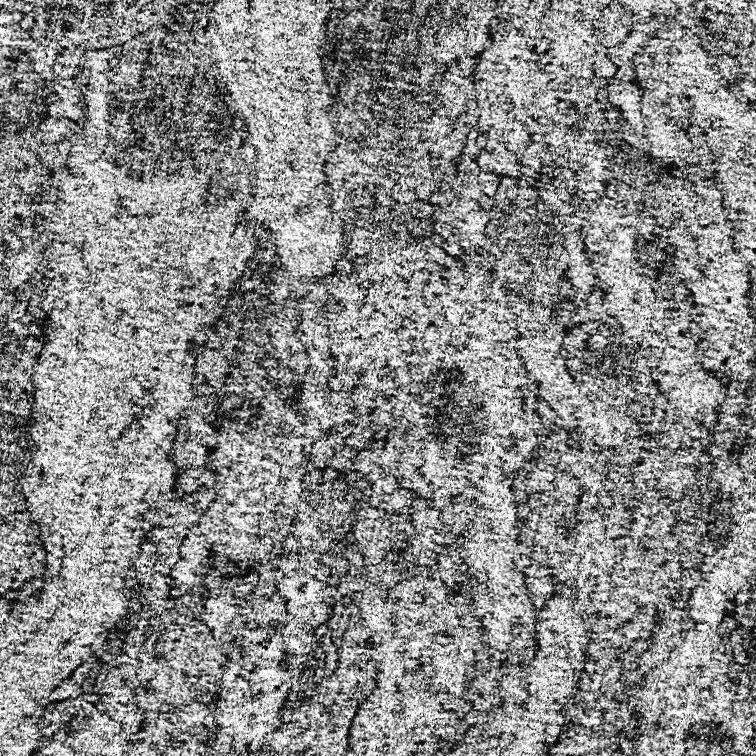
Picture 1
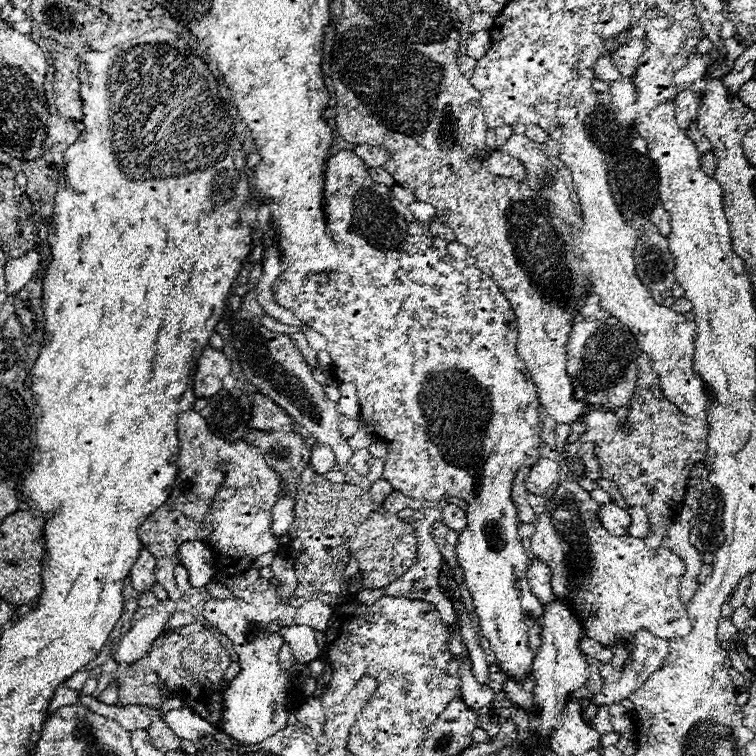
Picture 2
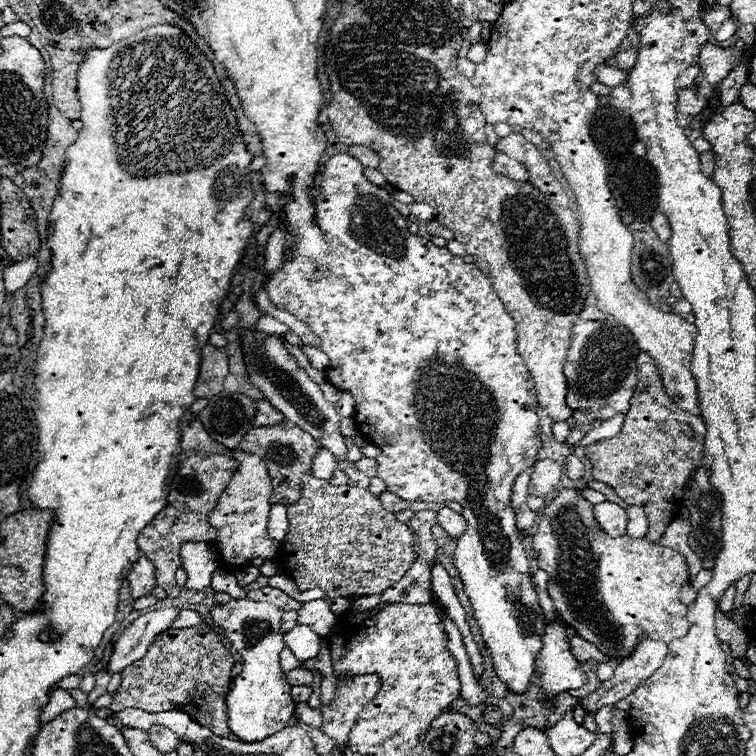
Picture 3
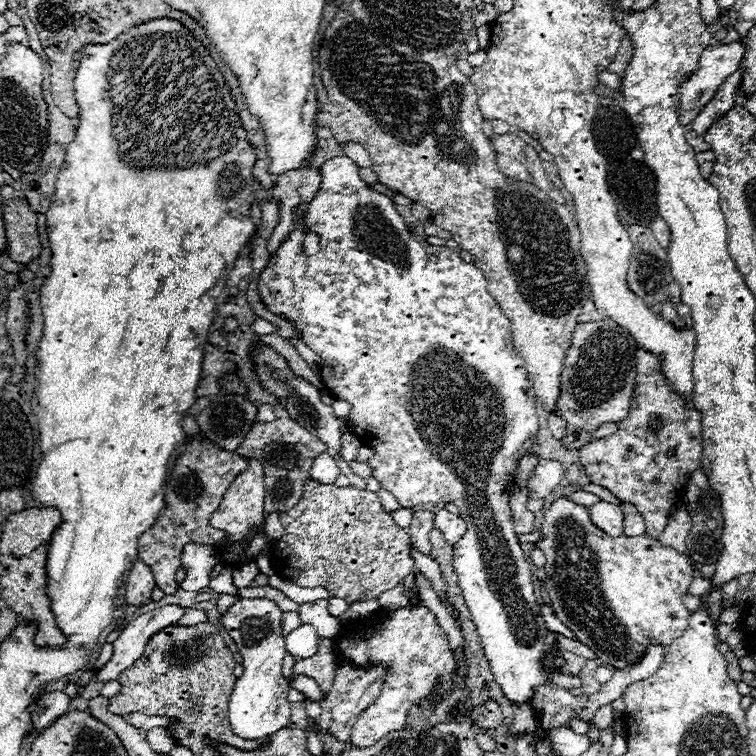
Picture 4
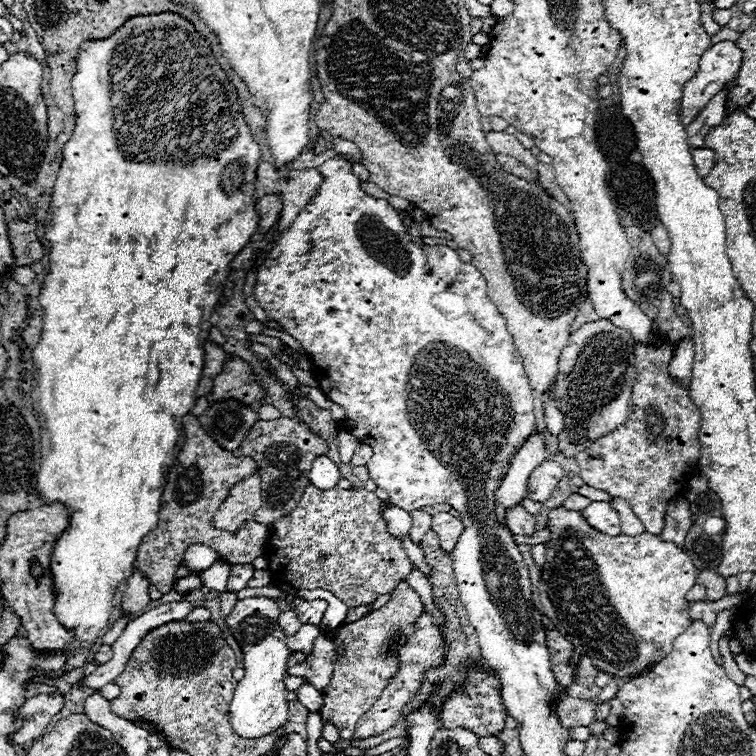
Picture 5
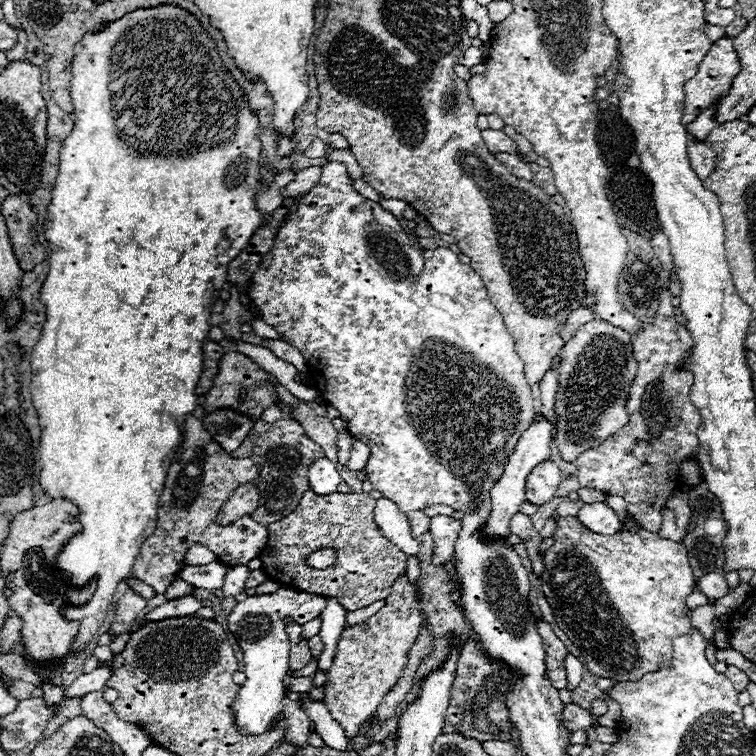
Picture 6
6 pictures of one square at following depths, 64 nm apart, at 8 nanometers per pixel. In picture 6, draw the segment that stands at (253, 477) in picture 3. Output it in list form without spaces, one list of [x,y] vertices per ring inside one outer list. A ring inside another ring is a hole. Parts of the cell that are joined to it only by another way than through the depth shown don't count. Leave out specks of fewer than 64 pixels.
[[[244,484],[244,486],[236,488],[236,492],[232,492],[228,502],[224,504],[224,508],[218,516],[218,524],[234,522],[246,514],[250,516],[258,504],[258,498],[260,498],[260,494],[254,484]]]

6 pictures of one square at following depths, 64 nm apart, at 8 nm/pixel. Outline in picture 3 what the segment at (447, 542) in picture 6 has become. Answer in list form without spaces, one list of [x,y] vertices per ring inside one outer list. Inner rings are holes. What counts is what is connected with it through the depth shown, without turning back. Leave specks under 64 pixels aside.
[[[442,508],[442,510],[438,510],[436,514],[438,514],[438,524],[442,526],[442,530],[444,530],[452,540],[456,540],[458,536],[462,536],[462,534],[466,532],[466,520],[464,520],[460,514],[452,512],[450,508]]]

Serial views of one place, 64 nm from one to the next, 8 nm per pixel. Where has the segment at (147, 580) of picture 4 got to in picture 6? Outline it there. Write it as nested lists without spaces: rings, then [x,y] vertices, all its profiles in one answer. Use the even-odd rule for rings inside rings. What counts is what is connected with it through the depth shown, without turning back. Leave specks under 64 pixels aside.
[[[128,590],[120,600],[118,600],[118,606],[116,606],[116,612],[114,612],[114,618],[112,618],[112,626],[108,630],[110,636],[120,636],[124,634],[126,630],[132,628],[134,620],[138,618],[138,612],[146,606],[146,600],[138,594],[134,594],[132,590]]]

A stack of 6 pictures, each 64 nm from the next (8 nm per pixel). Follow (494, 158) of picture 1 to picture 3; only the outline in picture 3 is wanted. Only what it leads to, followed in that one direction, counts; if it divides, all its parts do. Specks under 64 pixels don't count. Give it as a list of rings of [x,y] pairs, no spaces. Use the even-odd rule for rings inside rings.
[[[496,154],[496,160],[494,160],[494,168],[496,172],[512,178],[512,180],[520,180],[520,182],[526,182],[528,180],[528,170],[524,168],[524,164],[512,160],[510,156],[506,154]]]

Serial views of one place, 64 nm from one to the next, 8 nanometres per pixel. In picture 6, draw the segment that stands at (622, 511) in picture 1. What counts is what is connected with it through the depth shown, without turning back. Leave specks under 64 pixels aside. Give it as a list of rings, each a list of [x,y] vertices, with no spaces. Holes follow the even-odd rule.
[[[604,502],[584,504],[578,510],[576,518],[580,520],[580,524],[584,524],[584,528],[588,528],[590,532],[596,532],[596,534],[616,534],[622,530],[620,518]]]

